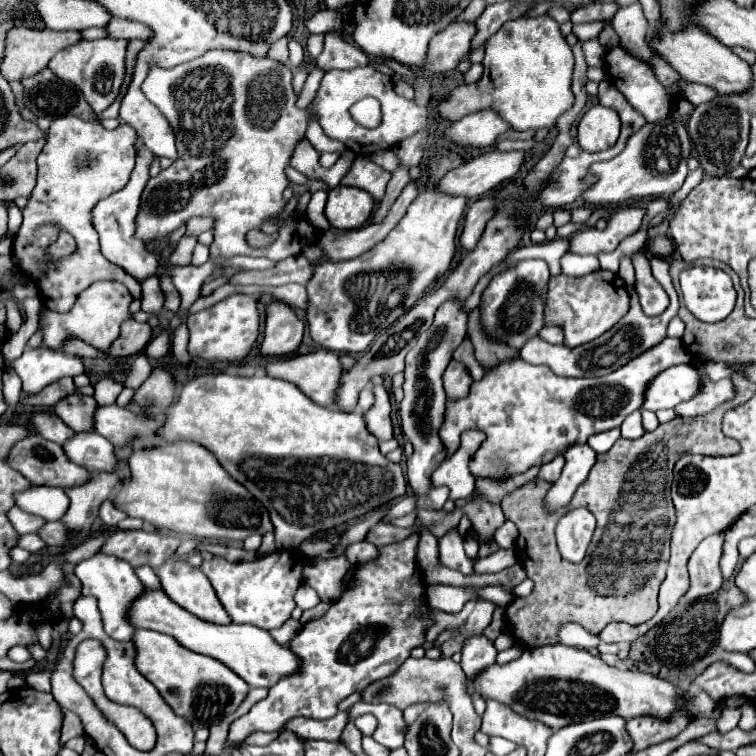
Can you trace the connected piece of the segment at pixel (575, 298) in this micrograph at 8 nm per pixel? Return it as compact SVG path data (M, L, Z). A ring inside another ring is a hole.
M592 272L582 278L568 278L564 274L550 278L546 296L546 324L558 324L564 328L564 346L580 346L592 342L610 330L628 312L628 292L622 278L612 272Z

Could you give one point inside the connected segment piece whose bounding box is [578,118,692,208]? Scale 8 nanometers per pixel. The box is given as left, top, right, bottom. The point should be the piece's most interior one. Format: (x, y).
(653, 163)

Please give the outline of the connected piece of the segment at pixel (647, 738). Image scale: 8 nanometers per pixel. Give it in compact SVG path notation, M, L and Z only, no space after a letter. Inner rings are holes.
M679 711L668 722L657 718L632 718L632 720L628 720L626 728L628 728L628 734L632 736L632 742L634 742L632 752L640 752L652 744L660 744L664 740L678 736L692 719L685 712Z

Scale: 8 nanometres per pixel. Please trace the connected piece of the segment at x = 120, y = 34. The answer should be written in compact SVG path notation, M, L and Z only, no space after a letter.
M112 18L110 24L106 26L112 38L138 38L138 40L150 40L152 38L152 30L140 22L132 22L132 20L124 20L124 18Z

